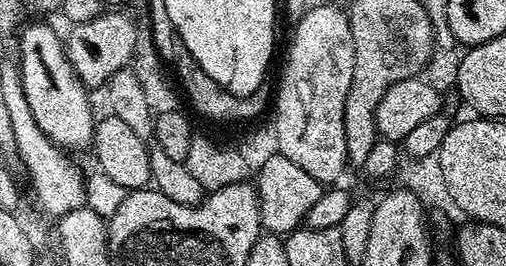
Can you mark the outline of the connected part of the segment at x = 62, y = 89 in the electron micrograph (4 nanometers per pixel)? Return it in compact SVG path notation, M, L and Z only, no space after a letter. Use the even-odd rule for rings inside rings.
M26 23L19 32L21 38L21 56L19 65L23 94L27 104L35 116L39 129L56 144L58 148L88 149L93 142L93 126L95 115L89 105L90 89L81 83L77 73L69 64L69 57L65 54L62 37L49 24Z

